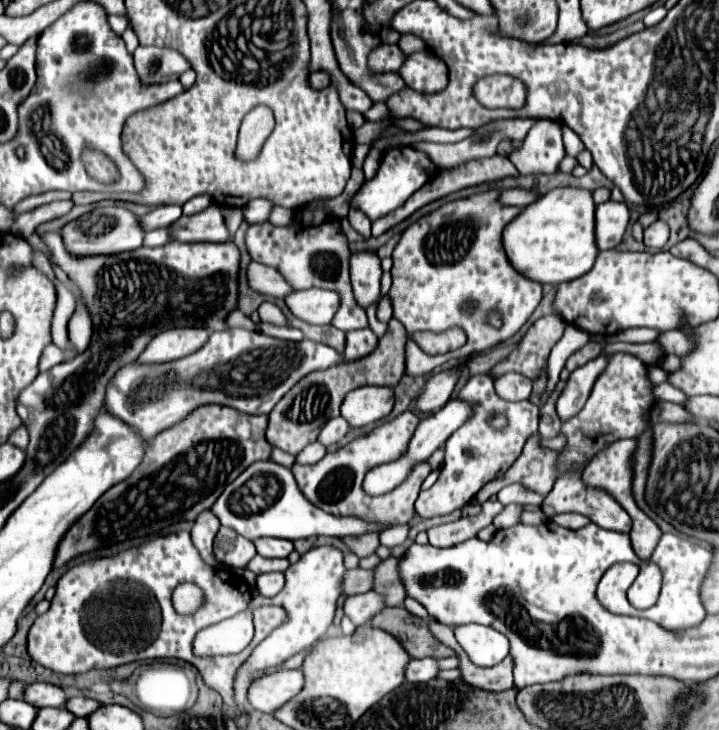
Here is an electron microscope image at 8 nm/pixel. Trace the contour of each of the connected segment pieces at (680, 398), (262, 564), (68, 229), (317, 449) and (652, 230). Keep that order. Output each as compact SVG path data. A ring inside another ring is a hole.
M660 383L652 389L652 395L656 395L654 399L656 401L670 401L670 403L678 403L678 405L684 405L686 401L686 395L680 393L680 389L674 389L672 385L668 383Z
M256 555L246 565L246 569L260 575L260 573L270 573L270 571L284 571L284 569L288 569L288 565L290 565L288 559L264 559L264 557Z
M96 207L90 213L66 223L62 229L62 241L72 257L118 255L124 251L134 251L142 245L142 229L138 217L124 207Z
M314 441L296 457L296 463L314 463L320 461L324 455L326 455L326 447L320 441Z
M656 221L644 229L644 245L652 249L662 249L668 241L668 225L664 221Z

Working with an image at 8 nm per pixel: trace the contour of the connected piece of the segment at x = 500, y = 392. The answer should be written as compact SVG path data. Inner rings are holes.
M504 373L494 379L496 395L506 401L524 401L532 393L532 381L520 373Z

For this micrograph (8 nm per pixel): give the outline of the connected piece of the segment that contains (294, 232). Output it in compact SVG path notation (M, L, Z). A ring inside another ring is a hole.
M298 207L294 211L292 223L286 227L276 227L270 221L254 223L246 231L246 247L248 247L248 255L254 261L276 267L292 289L296 289L296 285L304 285L306 289L324 287L324 289L336 291L340 295L340 309L336 311L332 325L338 327L340 331L348 333L352 329L368 327L366 313L356 303L352 285L350 285L348 239L342 231L338 217L330 215L330 211L322 207Z

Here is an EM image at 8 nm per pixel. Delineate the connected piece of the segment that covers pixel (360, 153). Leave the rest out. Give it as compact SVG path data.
M356 144L352 155L352 165L355 168L362 169L363 162L368 154L370 147L364 144Z

